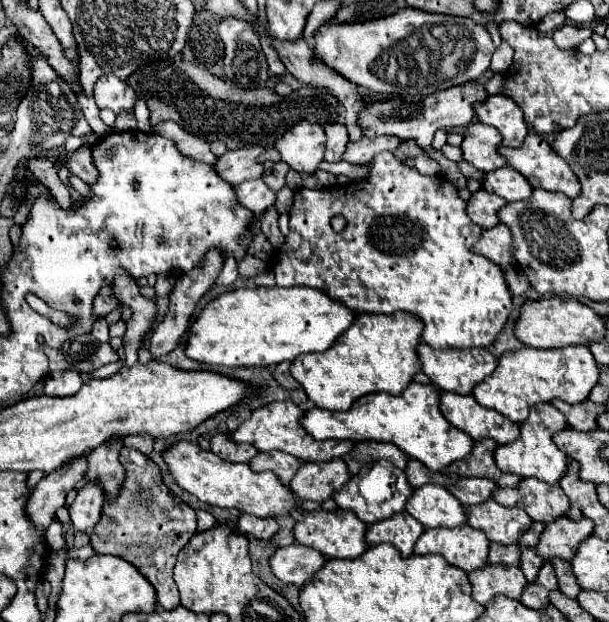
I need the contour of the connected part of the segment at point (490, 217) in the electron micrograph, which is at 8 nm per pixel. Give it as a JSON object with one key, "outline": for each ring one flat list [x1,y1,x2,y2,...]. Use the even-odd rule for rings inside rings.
{"outline":[[484,189,476,191,470,201,468,201,468,217,480,225,482,229,492,229,494,225,498,225,498,211,506,205,508,201,502,201,502,197,494,195,494,193,486,193]]}

